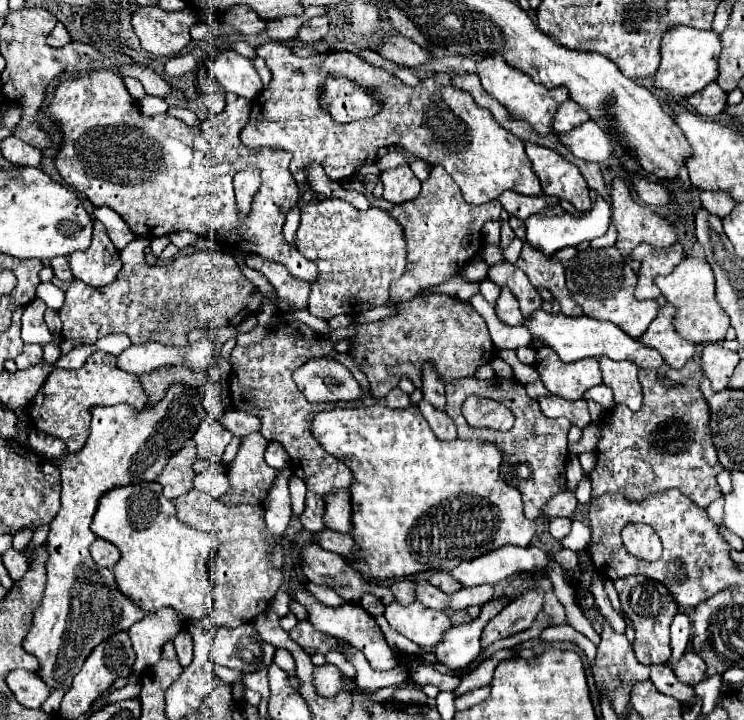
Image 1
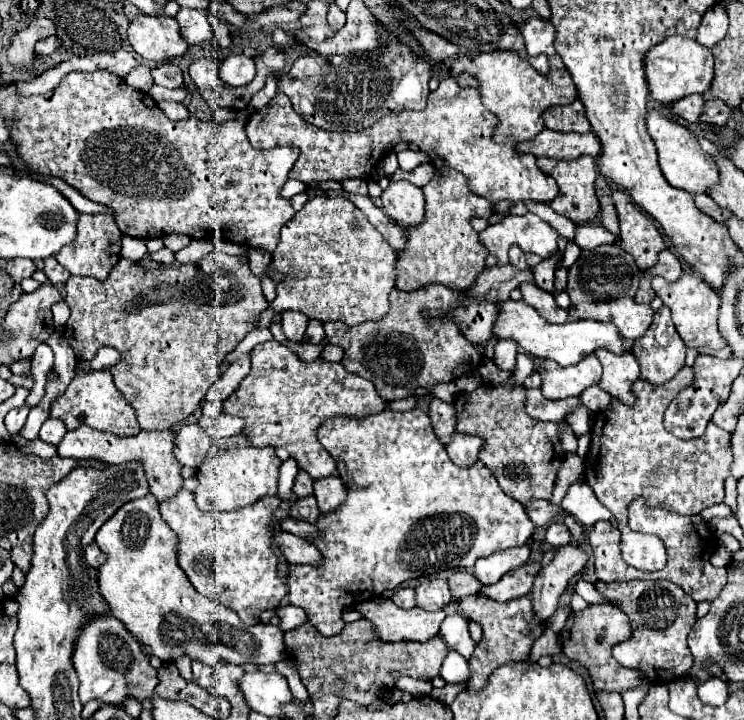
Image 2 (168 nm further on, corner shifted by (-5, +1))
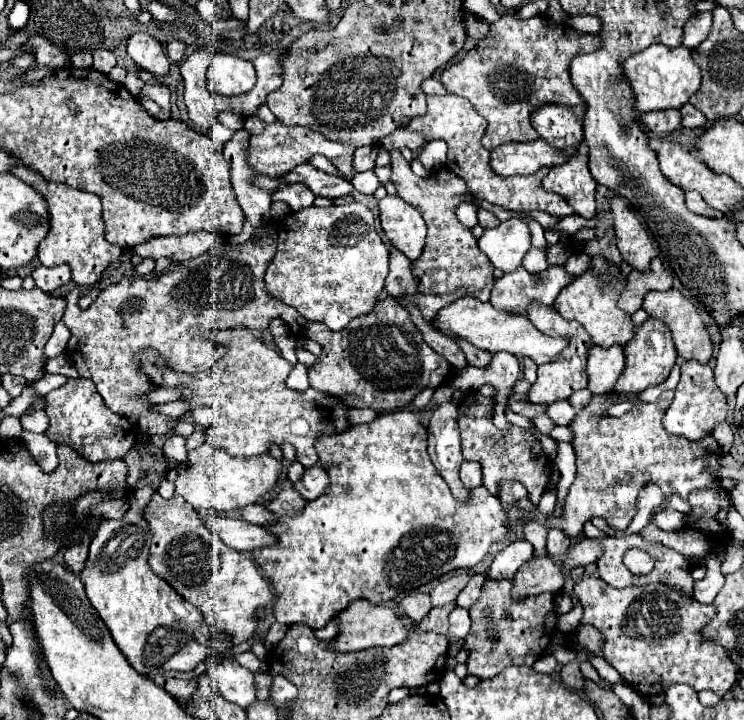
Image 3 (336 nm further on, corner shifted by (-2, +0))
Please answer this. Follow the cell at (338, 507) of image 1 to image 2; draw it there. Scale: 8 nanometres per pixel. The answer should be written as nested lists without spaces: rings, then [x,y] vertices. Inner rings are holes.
[[[330,476],[326,480],[314,482],[314,496],[318,500],[320,512],[330,514],[342,504],[342,500],[346,500],[348,490],[346,490],[340,476]]]

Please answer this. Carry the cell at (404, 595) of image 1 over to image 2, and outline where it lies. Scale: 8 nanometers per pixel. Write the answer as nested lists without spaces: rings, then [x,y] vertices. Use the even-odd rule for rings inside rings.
[[[430,580],[416,586],[416,604],[424,610],[438,610],[452,602],[452,594],[448,590],[446,580]]]

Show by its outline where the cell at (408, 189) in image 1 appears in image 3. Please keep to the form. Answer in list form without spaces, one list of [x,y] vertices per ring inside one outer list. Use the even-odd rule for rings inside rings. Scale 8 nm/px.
[[[387,195],[379,201],[381,227],[389,243],[409,261],[417,261],[425,245],[425,221],[417,209],[411,209],[401,197]]]

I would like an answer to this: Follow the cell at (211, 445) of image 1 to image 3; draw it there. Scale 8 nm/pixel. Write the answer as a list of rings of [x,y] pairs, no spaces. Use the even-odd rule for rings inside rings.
[[[171,435],[165,445],[163,445],[163,453],[171,459],[175,459],[177,463],[187,461],[187,451],[185,451],[185,439],[181,435]]]

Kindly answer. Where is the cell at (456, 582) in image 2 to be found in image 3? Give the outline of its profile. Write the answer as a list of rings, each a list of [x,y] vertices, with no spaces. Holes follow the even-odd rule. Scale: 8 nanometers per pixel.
[[[473,575],[471,581],[467,583],[467,587],[459,593],[459,597],[457,597],[457,605],[469,609],[469,607],[479,599],[479,593],[481,593],[481,587],[483,587],[483,581],[485,581],[483,575]]]

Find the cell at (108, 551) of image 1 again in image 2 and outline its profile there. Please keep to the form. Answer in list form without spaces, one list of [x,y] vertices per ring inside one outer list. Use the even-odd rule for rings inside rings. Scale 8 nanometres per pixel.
[[[88,544],[88,546],[84,548],[84,554],[86,554],[86,562],[88,562],[90,566],[94,566],[94,568],[100,568],[100,566],[106,562],[106,558],[108,558],[96,544]]]

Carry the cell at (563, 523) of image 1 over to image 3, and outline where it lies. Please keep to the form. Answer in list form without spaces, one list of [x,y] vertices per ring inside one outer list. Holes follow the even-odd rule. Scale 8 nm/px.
[[[551,529],[549,531],[549,537],[547,537],[547,551],[551,557],[561,557],[569,551],[571,547],[571,541],[557,529]]]

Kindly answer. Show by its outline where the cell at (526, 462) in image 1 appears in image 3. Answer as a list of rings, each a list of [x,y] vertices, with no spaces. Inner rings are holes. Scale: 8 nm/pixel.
[[[471,393],[467,395],[461,403],[459,403],[459,417],[457,417],[459,429],[461,429],[461,445],[463,445],[463,457],[467,461],[477,461],[481,463],[483,469],[483,485],[497,495],[499,491],[499,483],[501,481],[519,481],[527,493],[529,493],[529,501],[533,505],[539,503],[543,491],[549,485],[549,479],[545,475],[545,467],[549,466],[549,459],[545,457],[539,441],[519,429],[519,427],[511,427],[509,433],[501,433],[495,425],[493,425],[493,401],[483,405],[483,397],[479,393]]]

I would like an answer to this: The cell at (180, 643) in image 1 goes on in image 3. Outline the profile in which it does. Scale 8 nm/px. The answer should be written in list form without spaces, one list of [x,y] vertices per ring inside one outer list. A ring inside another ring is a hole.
[[[177,677],[167,679],[165,685],[163,685],[163,689],[165,689],[171,697],[175,697],[179,703],[185,701],[185,699],[189,699],[191,693],[195,691],[195,687],[197,687],[197,679],[177,679]]]

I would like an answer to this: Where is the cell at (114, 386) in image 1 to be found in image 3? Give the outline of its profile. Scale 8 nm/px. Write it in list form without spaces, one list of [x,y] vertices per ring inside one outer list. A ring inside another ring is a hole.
[[[83,377],[69,379],[63,387],[51,391],[45,397],[45,413],[49,417],[49,427],[45,435],[55,443],[59,441],[63,445],[69,445],[85,461],[91,463],[101,463],[107,459],[123,459],[137,439],[131,423],[113,413],[111,409],[107,409],[103,397],[99,397],[95,389],[95,383]]]

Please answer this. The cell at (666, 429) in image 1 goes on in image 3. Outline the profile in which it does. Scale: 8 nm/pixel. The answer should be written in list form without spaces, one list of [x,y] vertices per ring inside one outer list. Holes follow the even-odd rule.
[[[673,391],[661,393],[661,397],[653,403],[637,403],[635,409],[623,417],[601,415],[601,411],[619,401],[625,399],[615,395],[595,395],[591,403],[571,421],[569,427],[575,435],[573,447],[577,451],[577,477],[569,487],[561,513],[545,519],[547,529],[559,529],[567,537],[575,539],[587,521],[593,517],[603,517],[611,529],[624,531],[635,517],[635,499],[649,481],[665,491],[661,510],[666,509],[673,487],[679,491],[681,499],[687,499],[691,489],[717,481],[711,473],[711,467],[719,467],[719,445],[713,435],[707,435],[699,441],[689,441],[663,429],[661,419],[673,401]]]

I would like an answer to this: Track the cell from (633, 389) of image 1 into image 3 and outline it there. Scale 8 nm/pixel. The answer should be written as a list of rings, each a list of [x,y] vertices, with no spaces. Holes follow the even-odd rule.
[[[621,345],[609,349],[591,347],[587,353],[587,377],[589,391],[593,395],[609,395],[625,367],[625,353]]]

